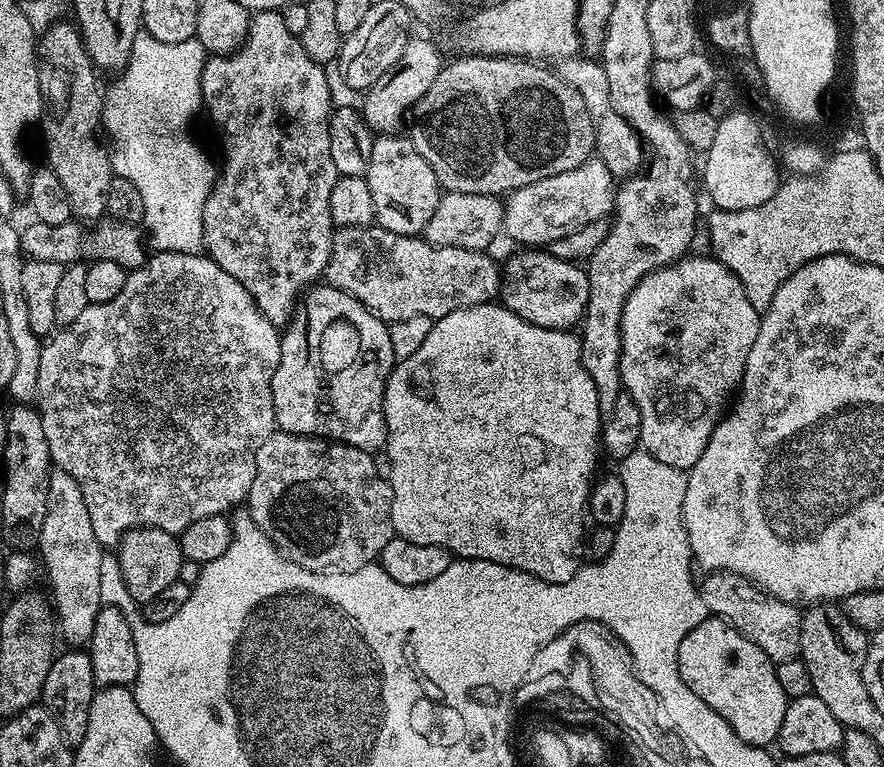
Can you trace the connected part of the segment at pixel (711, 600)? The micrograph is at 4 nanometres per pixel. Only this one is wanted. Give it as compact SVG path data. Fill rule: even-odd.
M712 570L703 581L699 581L700 597L706 602L709 613L732 624L754 646L758 646L776 664L795 660L800 655L800 635L802 634L802 612L795 604L787 604L774 598L763 588L757 588L745 576L733 572Z

